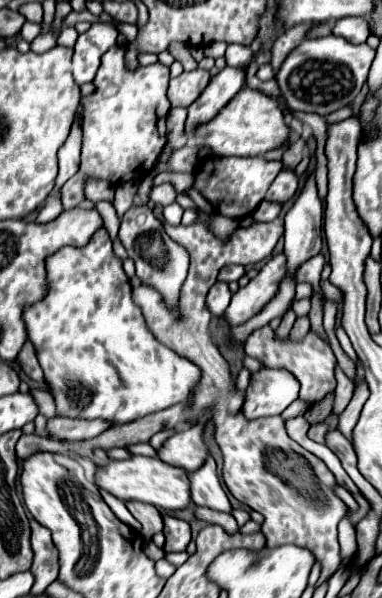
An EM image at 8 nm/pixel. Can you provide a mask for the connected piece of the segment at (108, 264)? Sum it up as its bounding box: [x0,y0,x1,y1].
[22,227,200,423]

